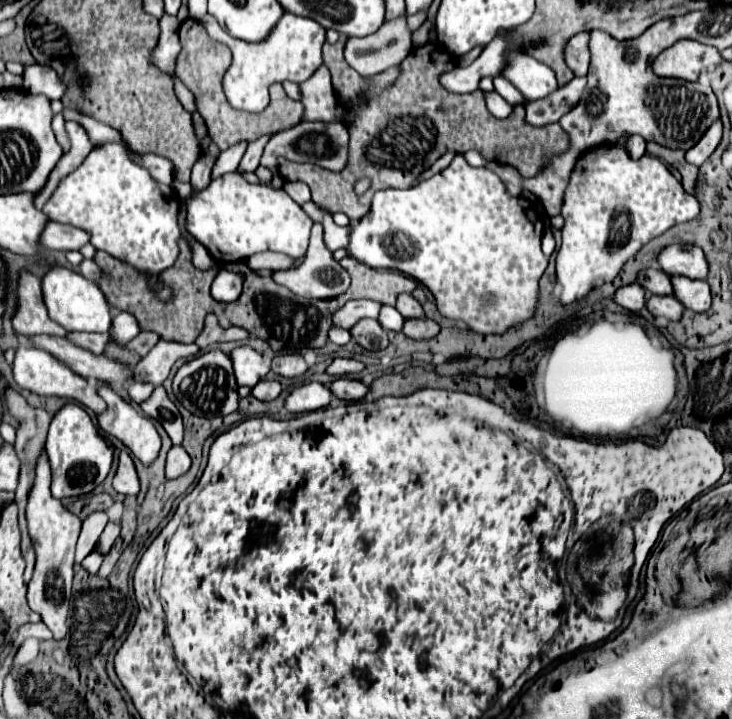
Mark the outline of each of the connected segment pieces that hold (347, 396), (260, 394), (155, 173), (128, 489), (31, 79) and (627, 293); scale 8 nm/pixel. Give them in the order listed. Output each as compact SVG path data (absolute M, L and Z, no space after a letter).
M339 378L339 380L335 380L335 382L331 384L329 390L331 390L331 394L333 394L335 398L339 398L339 400L347 400L347 402L361 400L361 398L369 392L369 388L363 386L361 382L357 382L357 380L347 380L347 378Z
M261 380L255 384L251 394L259 400L275 400L281 394L281 384L277 380Z
M127 148L127 154L133 162L141 164L143 168L149 170L151 178L159 180L161 184L169 184L173 182L173 164L169 160L165 160L163 156L157 156L153 152L145 152L145 154L139 154L139 152L133 152L131 148Z
M121 450L121 454L119 454L119 466L117 466L117 472L113 478L113 488L115 488L115 492L119 492L123 496L127 496L127 494L137 496L137 492L139 492L137 472L133 468L132 458L125 450Z
M31 64L23 68L23 82L25 90L29 94L43 94L51 100L61 100L63 96L63 86L59 84L59 76L55 76L53 68L41 66L41 64Z
M637 282L621 286L613 294L613 302L623 306L625 310L631 310L631 312L639 312L641 308L645 308L645 300L647 300L645 290Z

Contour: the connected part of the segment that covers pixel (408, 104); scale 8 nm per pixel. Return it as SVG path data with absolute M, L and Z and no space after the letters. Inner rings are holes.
M429 42L415 48L403 60L401 80L397 80L381 98L367 100L357 118L351 122L349 160L341 172L331 172L315 164L297 164L281 158L279 174L285 180L305 182L311 188L311 198L329 212L345 212L349 218L359 220L367 214L373 192L383 188L409 188L419 172L429 168L447 150L455 150L459 154L465 154L467 150L477 150L485 160L497 160L501 164L513 166L523 178L535 176L547 162L549 154L559 154L567 150L567 134L559 128L559 124L543 128L527 126L527 122L523 120L525 106L523 112L511 112L509 118L497 120L485 108L481 92L451 94L439 88L439 72L451 70L453 66L455 64L451 62L451 56L443 48L443 44ZM429 98L437 100L443 108L427 114L427 110L415 102ZM359 178L371 180L371 188L361 196L353 190Z

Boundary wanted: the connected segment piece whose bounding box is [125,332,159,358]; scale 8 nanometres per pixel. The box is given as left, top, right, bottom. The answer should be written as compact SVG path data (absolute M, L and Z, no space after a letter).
M141 332L141 334L135 336L131 342L127 342L125 348L127 348L127 350L135 350L135 352L143 358L143 356L157 344L157 340L159 340L157 334L153 334L153 332Z

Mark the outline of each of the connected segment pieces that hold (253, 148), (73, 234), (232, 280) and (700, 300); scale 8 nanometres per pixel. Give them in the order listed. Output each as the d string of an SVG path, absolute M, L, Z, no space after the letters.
M265 134L265 136L259 136L257 140L253 140L249 146L247 146L247 152L239 164L239 170L247 170L247 172L255 172L255 168L259 166L259 160L261 160L261 154L263 154L263 148L265 144L271 140L273 134Z
M47 220L45 228L39 236L39 244L49 248L49 250L79 250L81 246L85 246L89 242L89 234L83 232L81 228L75 226L67 226L61 222L53 222Z
M221 270L217 274L217 278L213 280L211 286L211 296L219 302L233 302L239 294L241 294L241 286L243 286L245 276L231 272L231 270Z
M671 276L673 296L693 312L705 312L711 306L711 290L705 280L691 280L685 276Z

